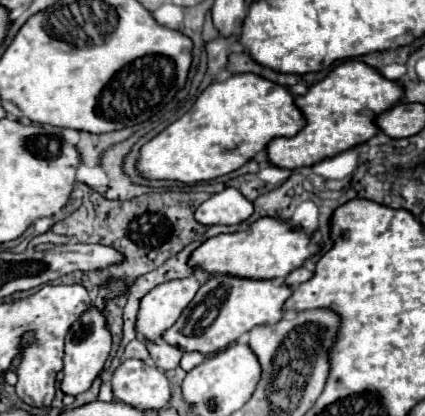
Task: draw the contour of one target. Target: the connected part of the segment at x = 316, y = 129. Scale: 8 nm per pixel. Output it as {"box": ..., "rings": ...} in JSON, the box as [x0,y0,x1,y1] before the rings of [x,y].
{"box":[266,60,402,170],"rings":[[[346,60],[330,70],[326,78],[312,84],[306,94],[296,96],[296,106],[300,108],[306,124],[292,138],[274,138],[266,146],[268,162],[276,168],[298,170],[304,166],[314,166],[326,158],[334,158],[366,140],[376,136],[380,130],[374,124],[376,116],[390,108],[402,98],[402,88],[378,74],[358,60]]]}

